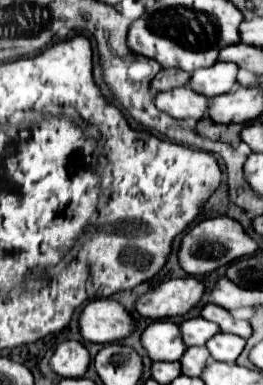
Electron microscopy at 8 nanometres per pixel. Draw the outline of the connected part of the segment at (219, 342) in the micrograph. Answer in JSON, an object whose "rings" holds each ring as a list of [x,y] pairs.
{"rings":[[[217,332],[213,338],[209,338],[209,342],[205,346],[207,346],[213,360],[233,364],[245,346],[245,340],[235,334]]]}

